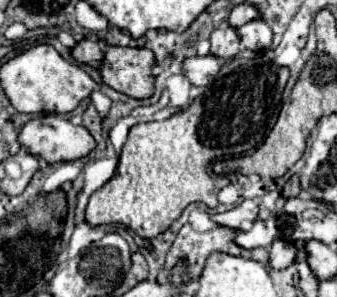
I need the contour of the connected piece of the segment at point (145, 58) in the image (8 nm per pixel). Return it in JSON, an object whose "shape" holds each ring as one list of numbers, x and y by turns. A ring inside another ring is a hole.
{"shape":[[108,46,100,74,116,92,142,100,154,94,154,66,154,52,148,48]]}

